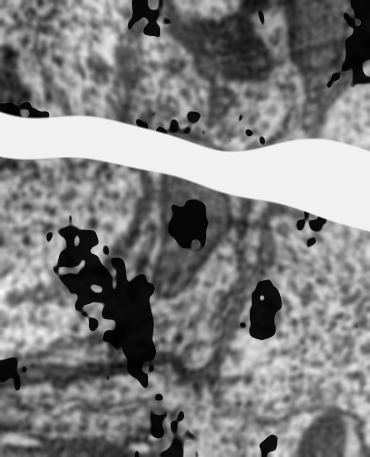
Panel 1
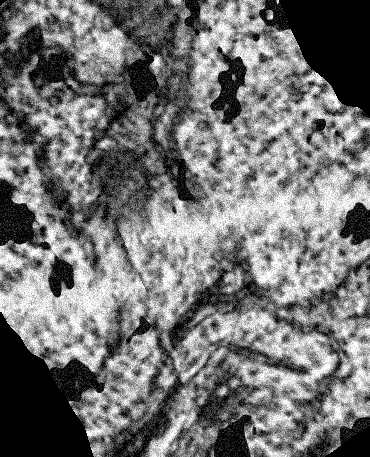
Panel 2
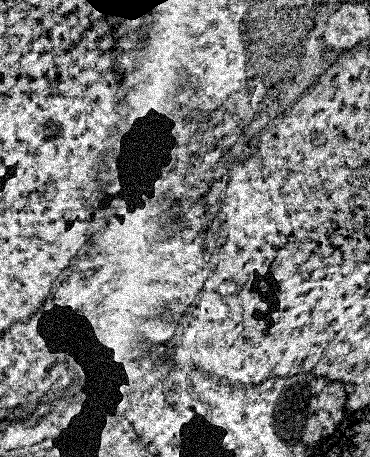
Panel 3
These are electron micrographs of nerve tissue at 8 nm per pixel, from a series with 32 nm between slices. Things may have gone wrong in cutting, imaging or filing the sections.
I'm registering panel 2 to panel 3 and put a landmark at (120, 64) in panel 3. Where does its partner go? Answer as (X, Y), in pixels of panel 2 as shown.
(12, 100)

